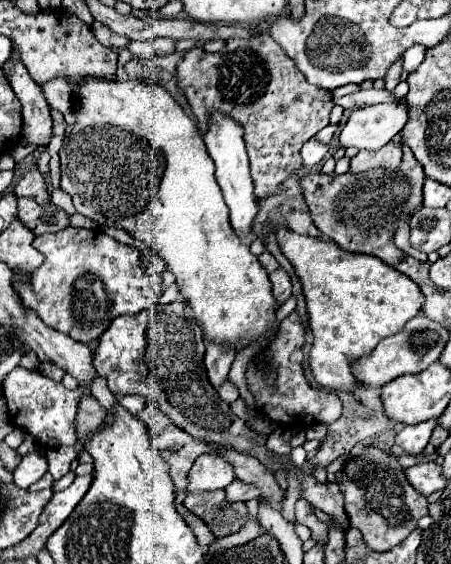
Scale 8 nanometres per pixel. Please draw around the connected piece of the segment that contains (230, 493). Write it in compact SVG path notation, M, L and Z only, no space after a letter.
M235 479L235 481L225 489L225 493L227 493L227 501L231 501L231 503L257 499L257 497L261 495L253 485L245 485L245 483L241 483L239 479Z

